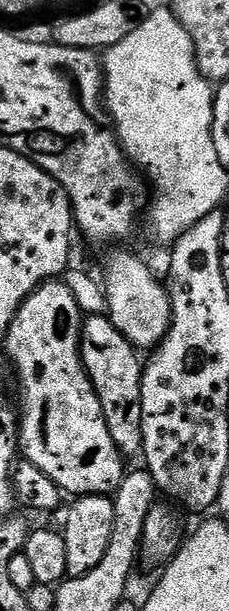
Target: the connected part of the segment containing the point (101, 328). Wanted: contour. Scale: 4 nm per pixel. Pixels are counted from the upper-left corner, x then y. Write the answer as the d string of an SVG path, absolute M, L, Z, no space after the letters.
M100 314L84 317L79 351L83 357L83 368L101 400L101 412L105 416L105 424L109 424L109 436L113 436L113 444L117 444L124 459L131 460L134 454L139 456L143 452L141 388L144 363L139 362L140 351L125 340L121 332L117 332L110 317Z

